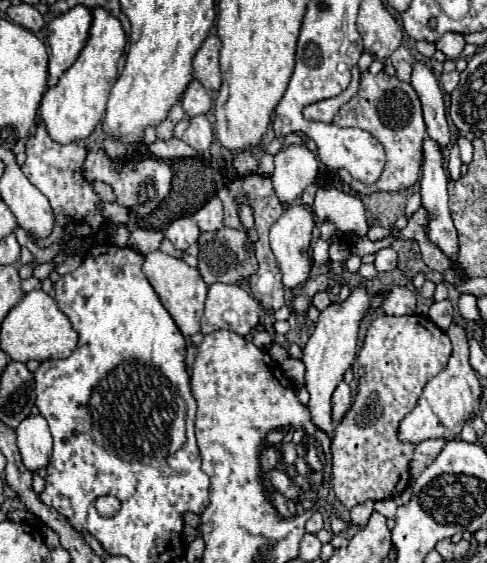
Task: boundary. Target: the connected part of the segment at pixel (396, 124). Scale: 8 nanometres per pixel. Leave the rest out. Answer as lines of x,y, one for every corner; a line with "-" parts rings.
365,71
361,77
359,93
339,109
333,123
337,127
359,127
363,131
369,131
375,139
379,139
387,155
385,171
373,185
365,185
353,179
347,171
339,171
341,181
347,183
351,191
355,191
357,195
371,195
377,191
393,193
393,191
405,191
419,181
419,171
423,165
425,123
421,115
421,101
409,83
403,83
397,77
387,75
385,71
377,75

